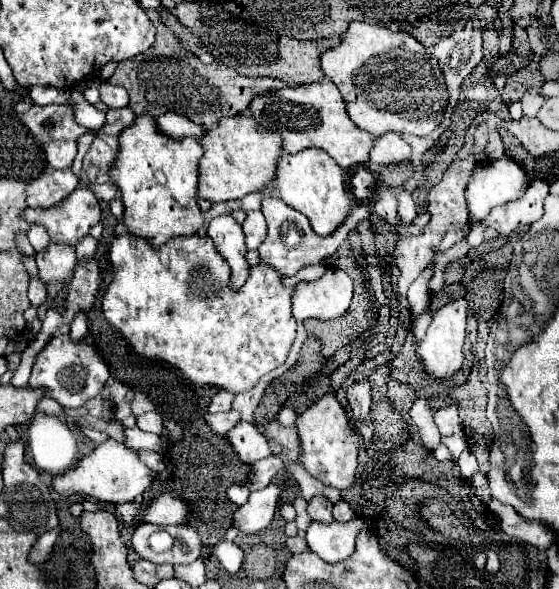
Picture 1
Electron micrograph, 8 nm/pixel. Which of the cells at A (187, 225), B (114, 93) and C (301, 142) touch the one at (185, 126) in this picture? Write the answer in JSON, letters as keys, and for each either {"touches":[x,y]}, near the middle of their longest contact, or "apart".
{"A":{"touches":[170,135]},"B":"apart","C":"apart"}

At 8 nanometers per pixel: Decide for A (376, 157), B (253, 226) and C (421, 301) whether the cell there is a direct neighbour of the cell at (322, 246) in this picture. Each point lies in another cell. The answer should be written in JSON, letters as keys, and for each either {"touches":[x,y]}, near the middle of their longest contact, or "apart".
{"A":"apart","B":{"touches":[266,227]},"C":"apart"}

